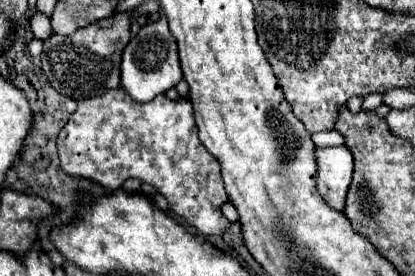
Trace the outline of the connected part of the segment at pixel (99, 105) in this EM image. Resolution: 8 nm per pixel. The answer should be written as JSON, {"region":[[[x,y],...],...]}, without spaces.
{"region":[[[116,88],[108,90],[102,96],[82,100],[78,104],[78,110],[70,116],[70,120],[58,134],[58,154],[60,166],[66,174],[92,180],[106,190],[118,190],[128,178],[138,178],[140,182],[154,186],[168,200],[170,210],[182,216],[204,236],[222,236],[230,226],[230,222],[222,214],[222,206],[230,202],[230,198],[224,190],[220,164],[198,138],[192,102],[188,98],[168,100],[162,94],[148,104],[140,104],[132,100],[122,88]]]}

